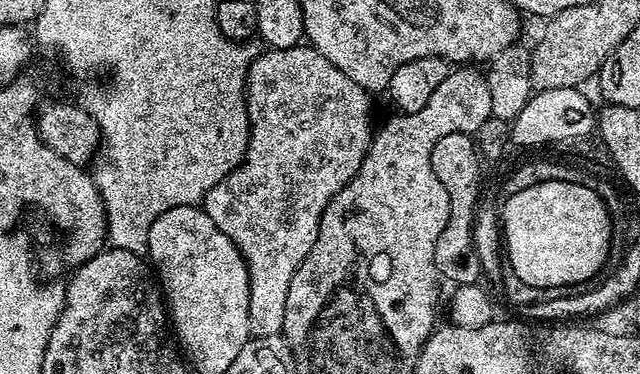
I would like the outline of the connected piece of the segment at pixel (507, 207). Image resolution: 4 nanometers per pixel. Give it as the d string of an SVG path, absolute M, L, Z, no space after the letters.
M570 182L535 184L501 203L504 254L524 283L579 285L603 269L609 256L610 216L592 188Z

